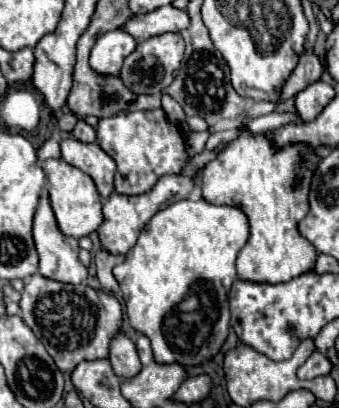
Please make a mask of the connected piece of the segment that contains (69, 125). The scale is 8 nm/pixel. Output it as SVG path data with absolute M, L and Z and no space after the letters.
M64 112L64 114L58 116L58 126L64 132L72 132L74 126L76 126L76 120L78 120L78 116L74 116L72 112Z

